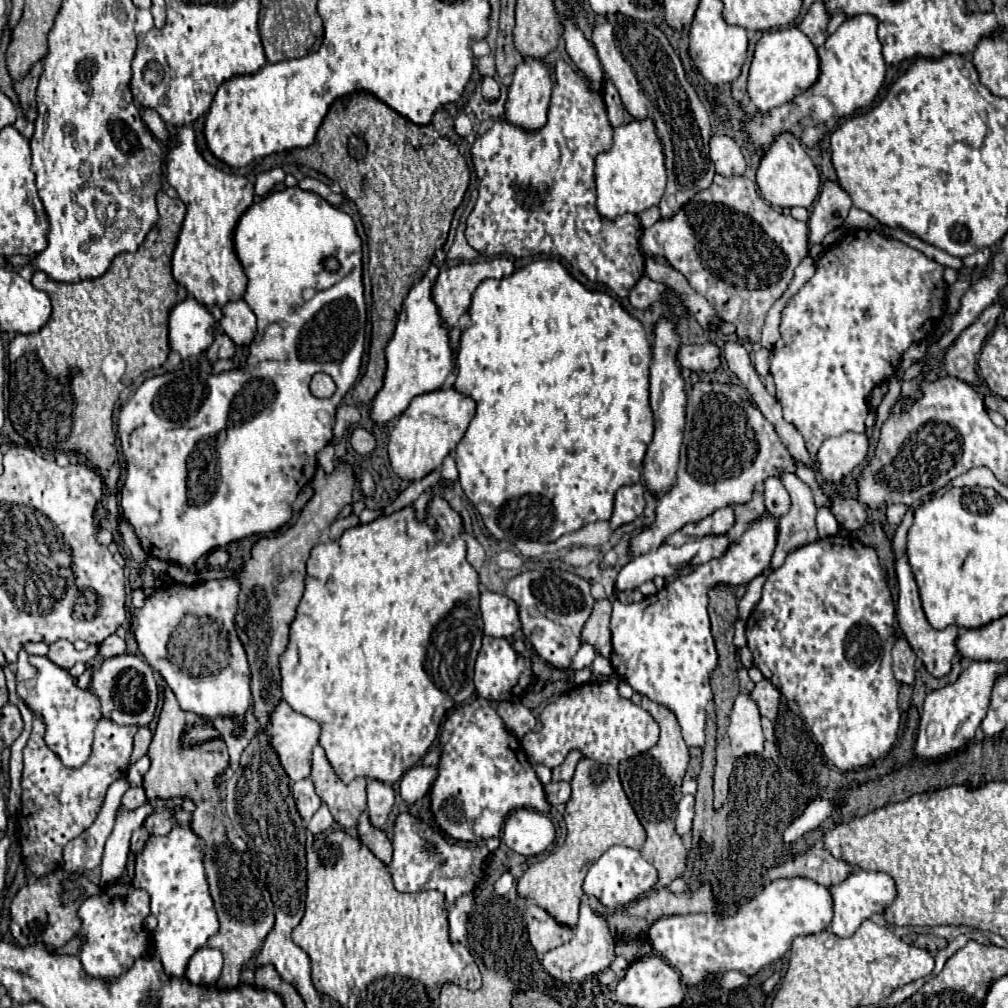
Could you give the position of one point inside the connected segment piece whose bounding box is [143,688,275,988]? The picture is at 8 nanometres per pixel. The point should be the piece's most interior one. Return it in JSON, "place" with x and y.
{"place":[244,907]}

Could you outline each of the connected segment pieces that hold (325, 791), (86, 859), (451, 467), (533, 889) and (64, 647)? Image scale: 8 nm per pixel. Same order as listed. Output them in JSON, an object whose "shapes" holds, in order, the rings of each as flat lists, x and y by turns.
{"shapes":[[[315,746,311,780,321,800,329,806,335,822,339,822,343,828,351,828,359,822,361,812,367,808,365,796,367,780,363,776,349,784,341,782,333,772,333,766,329,764,325,750,321,746]],[[117,780,111,784,95,824,67,844,67,848,63,852,65,870,85,872,85,870,93,870,101,864,105,840,109,838,109,834,113,830,115,814,117,814,117,808,121,806,121,798,127,788,129,788,127,780]],[[449,454,445,460,443,460,443,466,441,466,441,478,447,480,447,482,455,482,457,480,457,464,455,464,455,456]],[[581,758,571,780,571,798,565,810,567,840,565,844,549,854,545,860,531,864,521,880,517,882,517,892,525,898,533,898,541,908,545,908,555,920,567,926,577,924,579,904,583,896,583,878,589,866,611,846,623,844,639,850,645,842,645,830,623,792,619,774,611,766,597,764,589,758]],[[57,640,53,644,49,644,49,654,47,658,51,662,55,662,61,668,71,668,77,662,87,663,98,653,98,645,90,644,87,649,77,651,73,648,73,644,69,640]]]}

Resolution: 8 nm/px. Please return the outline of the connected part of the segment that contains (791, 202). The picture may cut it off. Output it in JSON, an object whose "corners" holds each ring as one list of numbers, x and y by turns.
{"corners":[[783,132,781,136,775,138,775,142,767,148,767,152,761,156,757,164,757,186,761,190,761,196,773,206,807,208,813,204,815,196,819,194,821,178,815,164,811,162,805,148,801,146,801,142,793,134]]}

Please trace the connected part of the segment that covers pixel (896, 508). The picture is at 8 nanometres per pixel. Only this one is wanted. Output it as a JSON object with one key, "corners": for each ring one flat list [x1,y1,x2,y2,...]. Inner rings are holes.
{"corners":[[893,504,893,506,889,506,887,512,885,512,887,522,889,522,891,526,897,526,897,524,903,520,903,516,907,514,909,508,911,508,911,506,907,506,907,504]]}

